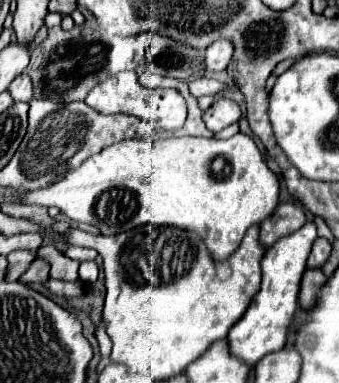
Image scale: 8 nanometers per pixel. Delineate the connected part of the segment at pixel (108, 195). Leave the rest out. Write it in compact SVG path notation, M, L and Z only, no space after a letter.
M239 133L229 139L167 137L155 141L115 143L85 159L75 171L67 173L51 187L25 193L21 203L57 207L71 221L95 225L103 235L117 235L145 223L197 231L203 237L211 257L215 261L225 261L239 247L245 231L273 213L273 207L279 203L279 181L277 175L265 165L255 141L247 135Z

